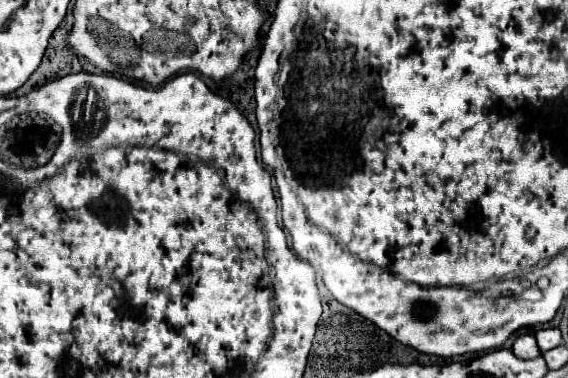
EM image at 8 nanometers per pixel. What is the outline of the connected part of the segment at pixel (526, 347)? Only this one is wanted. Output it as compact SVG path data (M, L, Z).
M529 334L519 336L519 338L515 340L515 344L513 344L511 350L513 350L513 354L515 354L517 358L523 358L523 360L537 358L537 356L541 354L541 350L539 350L539 346L537 346L537 340L535 340L533 336L529 336Z

